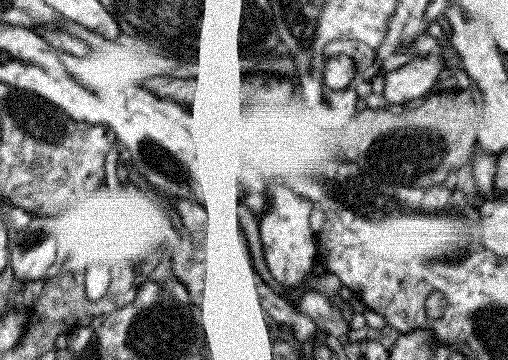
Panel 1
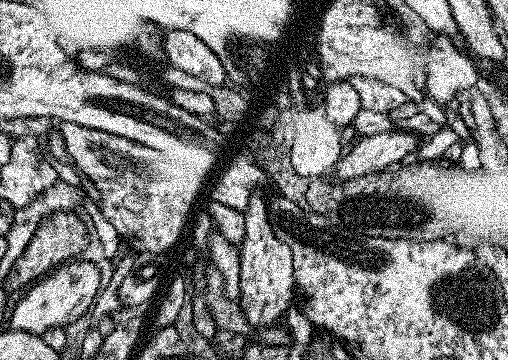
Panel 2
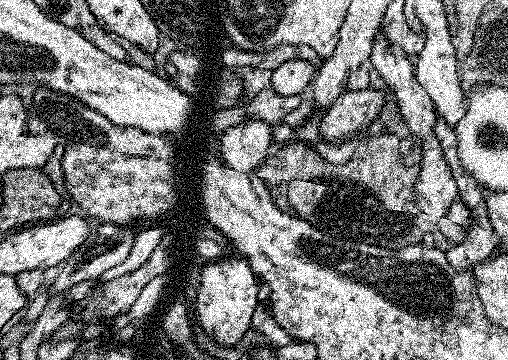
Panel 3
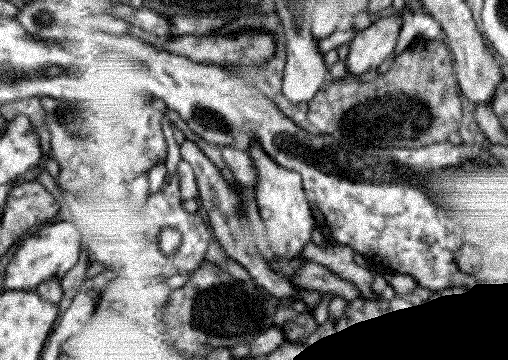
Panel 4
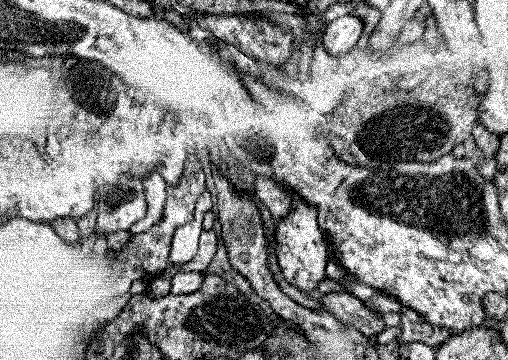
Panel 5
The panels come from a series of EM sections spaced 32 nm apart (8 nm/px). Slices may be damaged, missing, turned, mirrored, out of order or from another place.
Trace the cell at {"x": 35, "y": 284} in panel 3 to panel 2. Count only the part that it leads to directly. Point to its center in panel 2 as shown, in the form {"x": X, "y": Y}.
{"x": 55, "y": 338}

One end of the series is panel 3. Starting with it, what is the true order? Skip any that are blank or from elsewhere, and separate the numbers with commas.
3, 5, 1, 4, 2

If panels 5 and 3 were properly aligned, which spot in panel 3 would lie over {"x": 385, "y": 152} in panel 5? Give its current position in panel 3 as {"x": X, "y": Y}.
{"x": 346, "y": 232}

